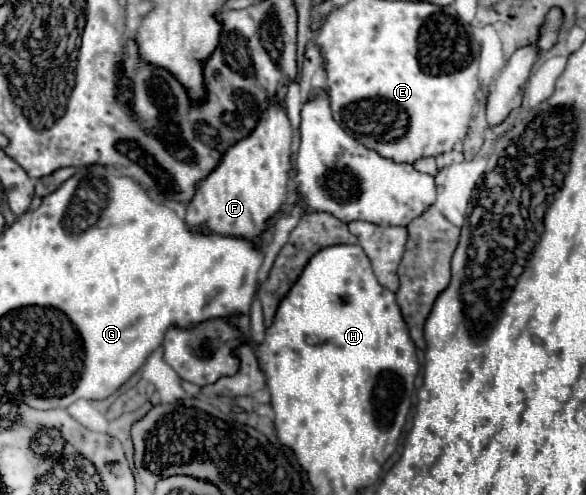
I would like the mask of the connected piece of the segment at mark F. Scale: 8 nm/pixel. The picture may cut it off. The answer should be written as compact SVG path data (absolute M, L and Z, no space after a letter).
M280 104L270 106L254 132L236 142L226 152L220 166L198 184L196 196L186 208L188 228L192 232L236 236L256 244L260 234L268 228L268 220L282 210L288 198L288 182L292 172L290 138L292 128L284 108Z

